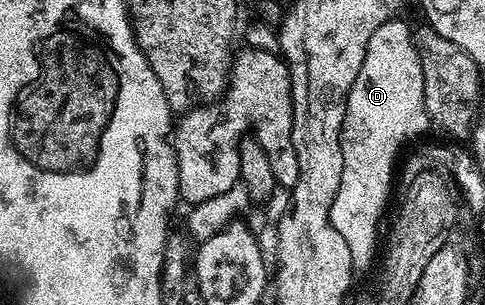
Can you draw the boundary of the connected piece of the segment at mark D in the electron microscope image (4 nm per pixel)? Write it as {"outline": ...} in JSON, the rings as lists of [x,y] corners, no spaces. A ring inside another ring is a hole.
{"outline":[[[393,20],[382,24],[374,36],[370,36],[366,56],[362,60],[362,68],[354,80],[348,93],[348,107],[344,117],[344,127],[340,133],[342,140],[342,184],[338,184],[338,196],[334,196],[334,204],[330,208],[332,227],[346,240],[346,248],[350,248],[353,271],[368,270],[372,266],[372,257],[376,254],[376,225],[384,214],[384,205],[390,202],[390,191],[394,186],[394,170],[396,153],[403,142],[416,138],[430,130],[430,121],[423,103],[422,66],[418,52],[415,50],[413,27],[408,27],[401,20]]]}

